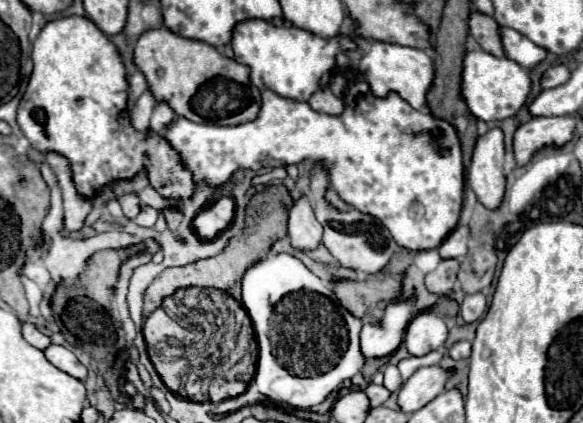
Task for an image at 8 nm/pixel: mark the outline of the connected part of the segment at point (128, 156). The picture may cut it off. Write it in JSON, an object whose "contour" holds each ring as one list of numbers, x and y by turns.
{"contour":[[69,16,69,18,59,18,59,20,53,20,53,22,47,22,45,28,41,30,41,34,37,36,37,40,33,42,33,54,31,54,31,60,33,60,33,74,31,74,31,80,29,80,29,86,27,86,27,92,25,96,21,98,21,104,19,104,19,110,17,110,17,124,19,128,23,130,23,134,27,136,27,140,31,142,31,146,43,154,49,154,49,152,57,152,61,154,63,158,69,160,69,170,71,170,71,178,73,178,73,184,77,188,77,192,85,198,93,198,97,196,103,186,107,184,115,184,119,180,133,180,141,170,147,172,147,176,151,178,151,184,155,186,155,190,167,198,167,200,173,200,173,202,179,202,179,200,191,200,193,198,193,192,195,192,195,182,193,182,193,174,191,170,181,162,181,156,179,152,159,134,149,134,149,132,139,132,133,128,131,124,131,116,129,116,129,96,127,96,127,74,125,74,125,66,123,66,123,60,121,60,121,54,117,50,117,46,107,40,107,36,87,18,83,16]]}

